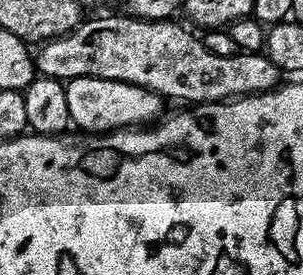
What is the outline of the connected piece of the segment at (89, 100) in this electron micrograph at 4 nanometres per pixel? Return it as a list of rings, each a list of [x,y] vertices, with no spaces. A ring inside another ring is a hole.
[[[73,77],[66,84],[66,99],[70,103],[72,125],[77,130],[90,133],[110,133],[114,129],[140,127],[155,122],[161,116],[162,98],[157,93],[114,79]]]

